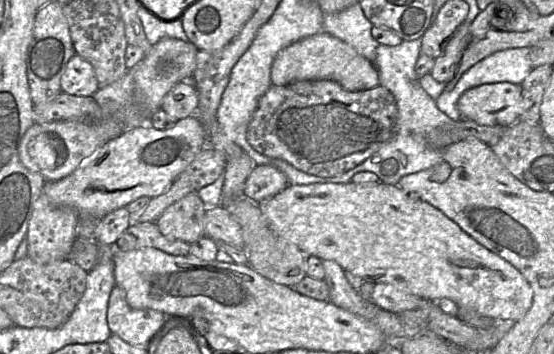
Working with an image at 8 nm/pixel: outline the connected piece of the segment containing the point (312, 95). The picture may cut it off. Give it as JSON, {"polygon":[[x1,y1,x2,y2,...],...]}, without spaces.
{"polygon":[[332,80,296,81,285,86,276,86,272,84,258,102,258,106,248,124,246,137,252,148,267,157,284,160,294,166,296,169,310,175,319,177,334,177,344,174,347,171,355,168,368,159,383,144,389,141,394,135,397,114,397,104,393,94,387,88,381,85,368,90,348,91,340,84]]}

